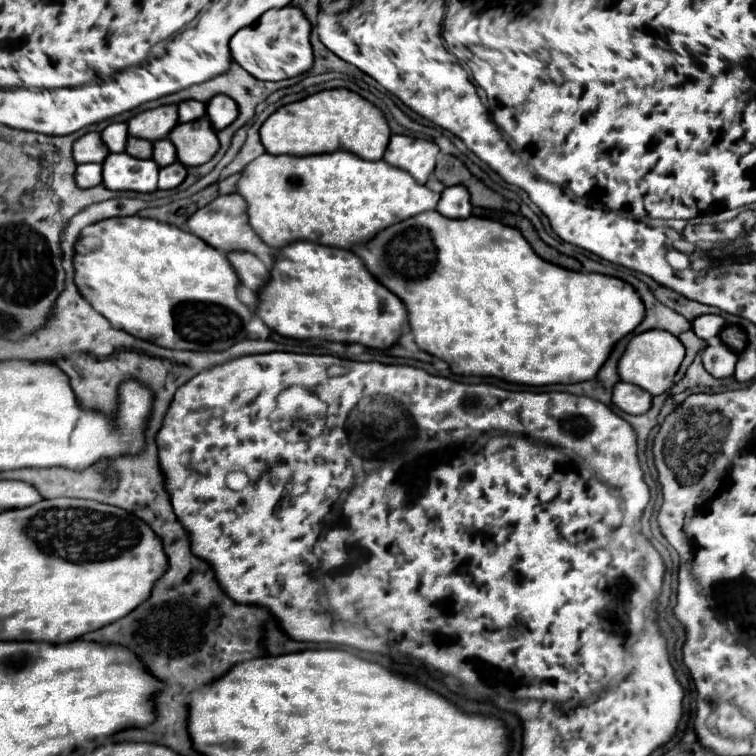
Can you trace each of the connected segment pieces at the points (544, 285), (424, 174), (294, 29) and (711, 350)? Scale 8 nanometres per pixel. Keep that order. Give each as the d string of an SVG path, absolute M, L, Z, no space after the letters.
M436 210L422 212L380 230L370 242L356 244L352 252L384 288L404 302L416 344L448 362L454 374L496 376L528 386L590 380L614 344L630 334L644 316L642 300L628 282L550 264L532 250L520 230L488 218L452 220Z
M394 134L384 152L384 160L390 166L410 172L418 184L426 184L436 166L438 152L440 148L430 140Z
M284 6L268 10L260 16L254 26L242 28L230 40L234 60L246 68L258 80L286 80L300 76L312 68L312 44L310 44L310 22L300 8Z
M720 340L710 342L704 352L702 352L702 362L704 368L716 376L716 378L728 378L734 374L734 364L738 360L738 354L734 354L734 350L730 350L726 344L722 344Z

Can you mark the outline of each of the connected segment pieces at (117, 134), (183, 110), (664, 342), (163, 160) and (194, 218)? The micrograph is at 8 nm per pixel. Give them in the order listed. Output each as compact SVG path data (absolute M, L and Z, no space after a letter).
M112 122L102 130L102 140L110 152L122 152L128 140L128 126L124 122Z
M184 100L178 104L178 116L180 122L190 122L190 120L198 120L198 116L206 114L206 104L198 102L198 100Z
M648 330L648 332L636 334L628 342L628 346L618 362L618 374L620 374L622 382L636 384L636 386L648 390L652 396L656 396L656 394L668 392L672 388L674 374L676 374L678 366L682 364L682 360L684 360L684 346L678 338L674 338L666 330Z
M168 138L164 140L156 140L154 142L154 154L152 154L152 160L164 168L168 164L174 164L176 162L176 152L174 152L174 144L170 144Z
M228 194L220 196L208 206L196 210L188 220L186 220L186 230L190 230L194 236L202 238L206 244L220 252L230 252L230 250L248 250L248 252L270 252L266 244L256 236L256 232L248 224L246 216L246 202L238 194Z

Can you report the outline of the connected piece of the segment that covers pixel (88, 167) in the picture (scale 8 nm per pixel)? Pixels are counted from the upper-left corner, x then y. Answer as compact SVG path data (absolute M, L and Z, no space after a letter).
M78 164L76 184L80 188L92 188L102 184L102 164Z

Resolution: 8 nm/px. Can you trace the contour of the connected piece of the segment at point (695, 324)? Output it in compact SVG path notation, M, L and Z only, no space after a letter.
M706 314L706 316L698 316L696 320L692 320L692 330L694 330L694 334L696 334L698 338L710 340L710 338L714 338L714 336L720 332L720 328L722 328L724 324L726 324L726 322L724 322L722 316Z

